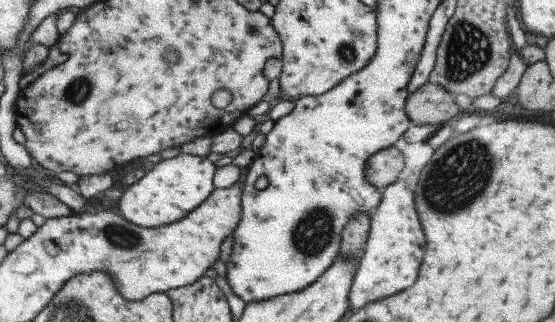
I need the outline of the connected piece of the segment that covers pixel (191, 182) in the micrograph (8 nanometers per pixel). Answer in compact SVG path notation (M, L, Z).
M179 154L159 161L136 184L125 189L119 200L119 211L141 227L158 228L177 223L211 198L216 190L215 174L218 169L206 156Z

